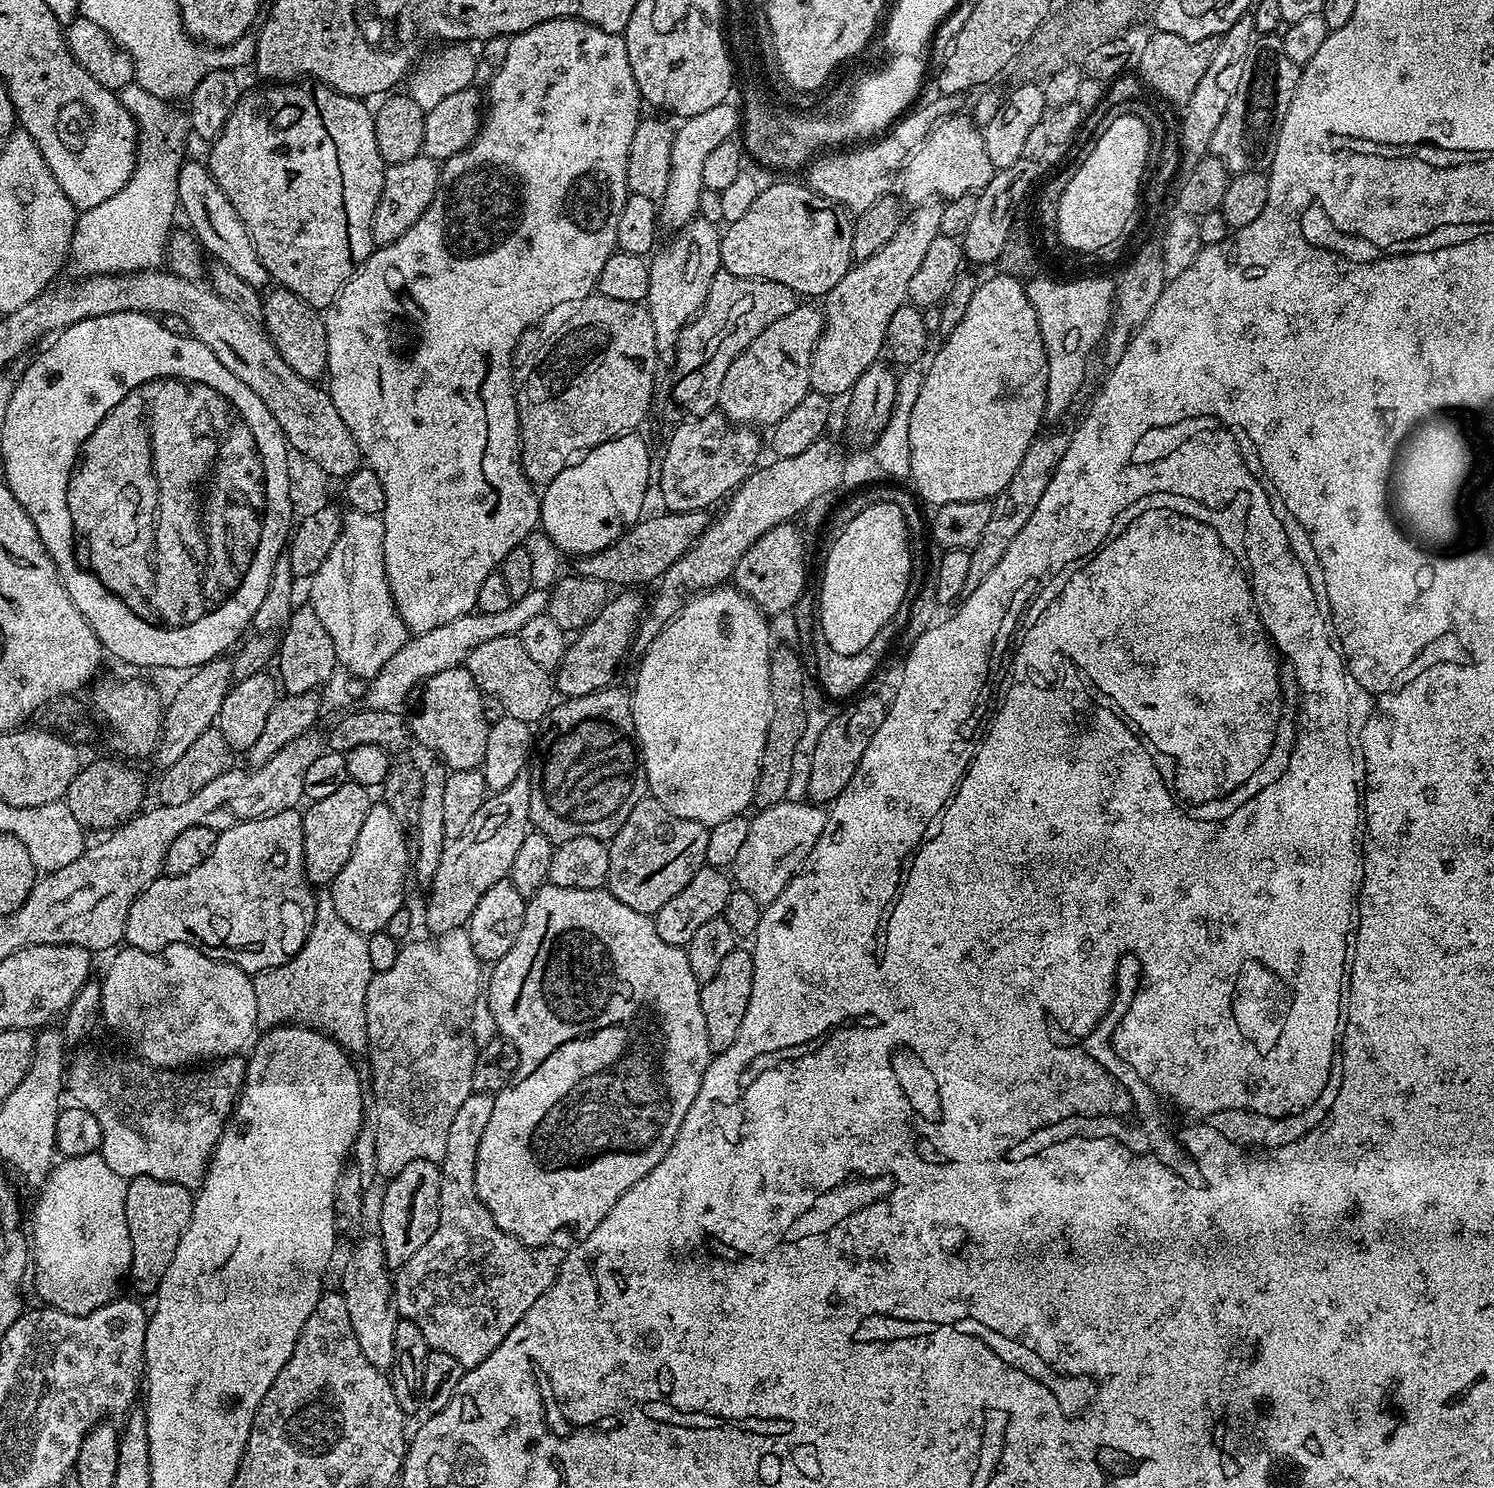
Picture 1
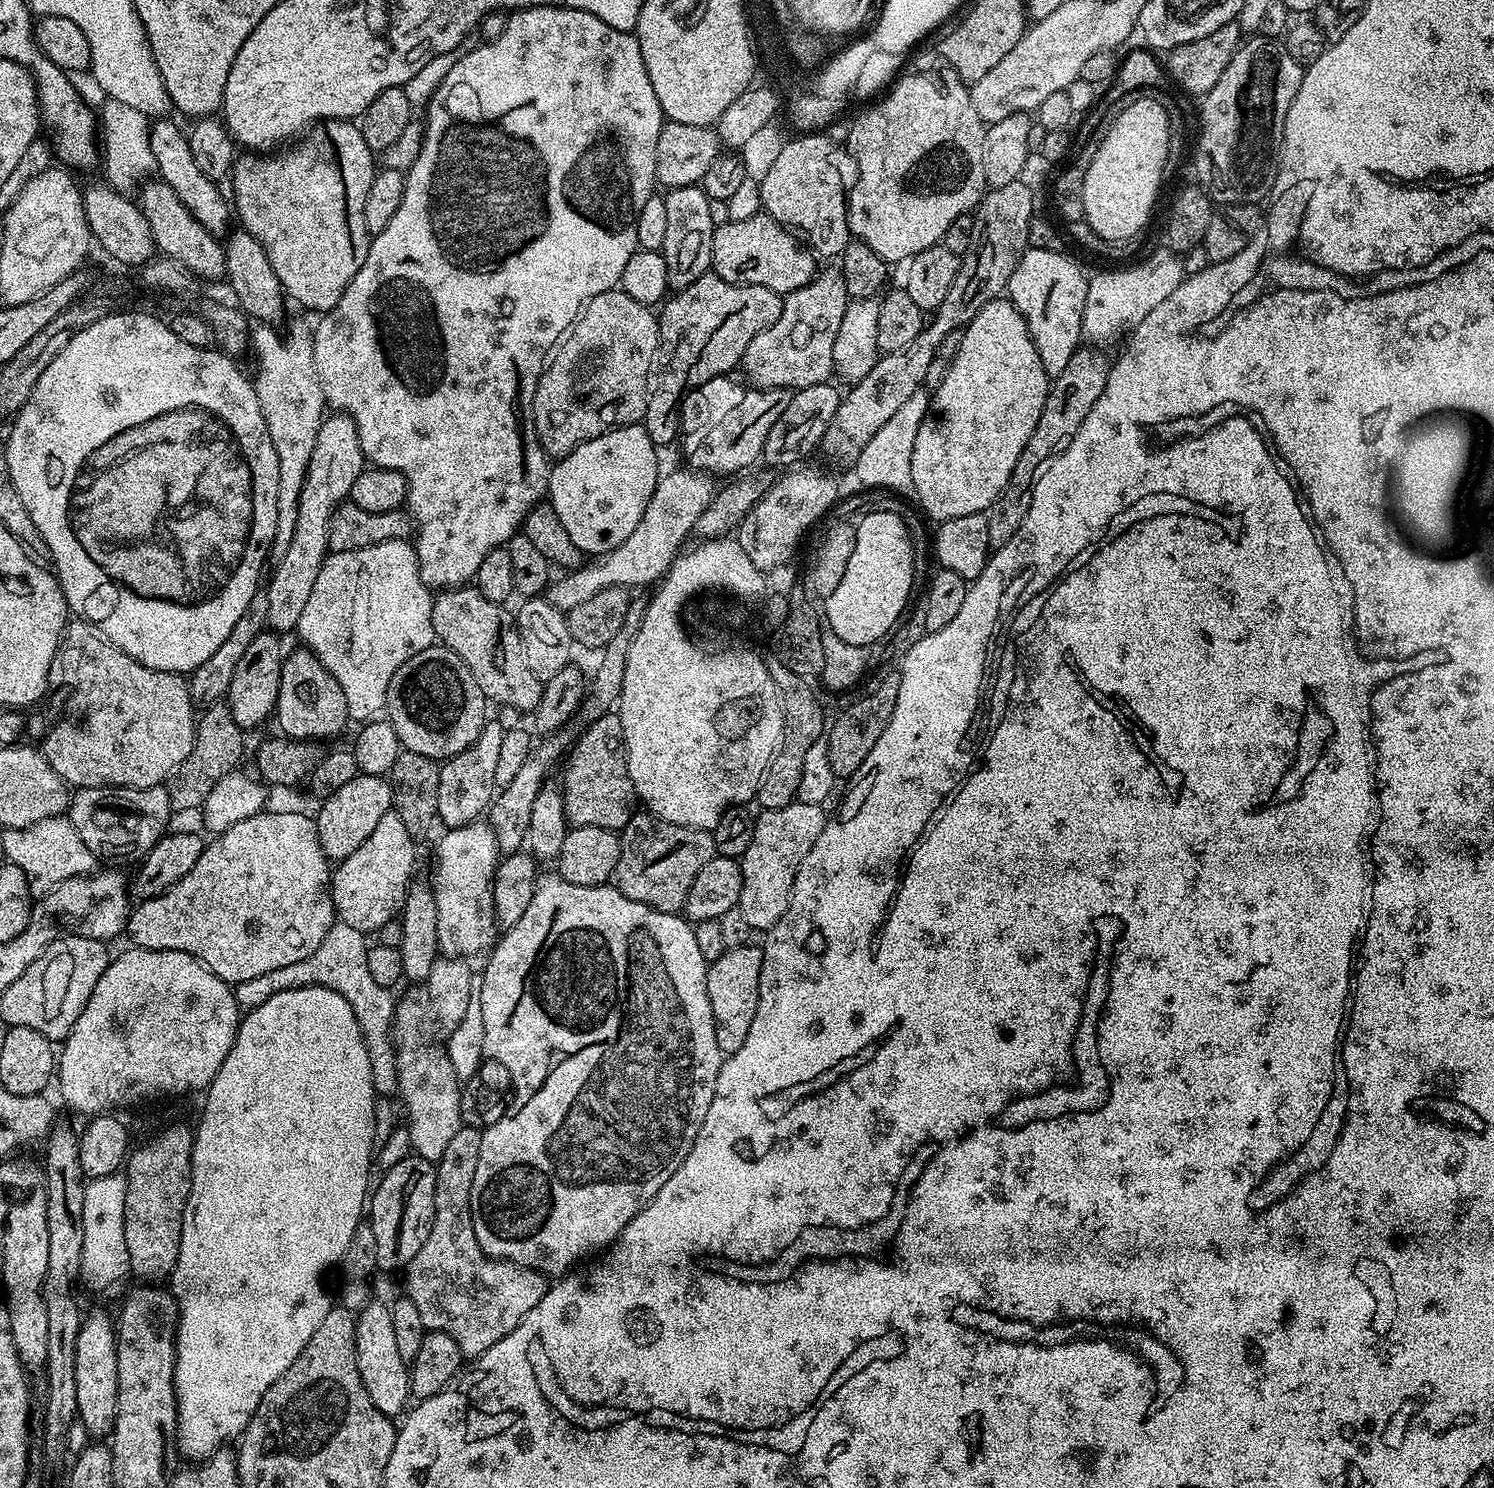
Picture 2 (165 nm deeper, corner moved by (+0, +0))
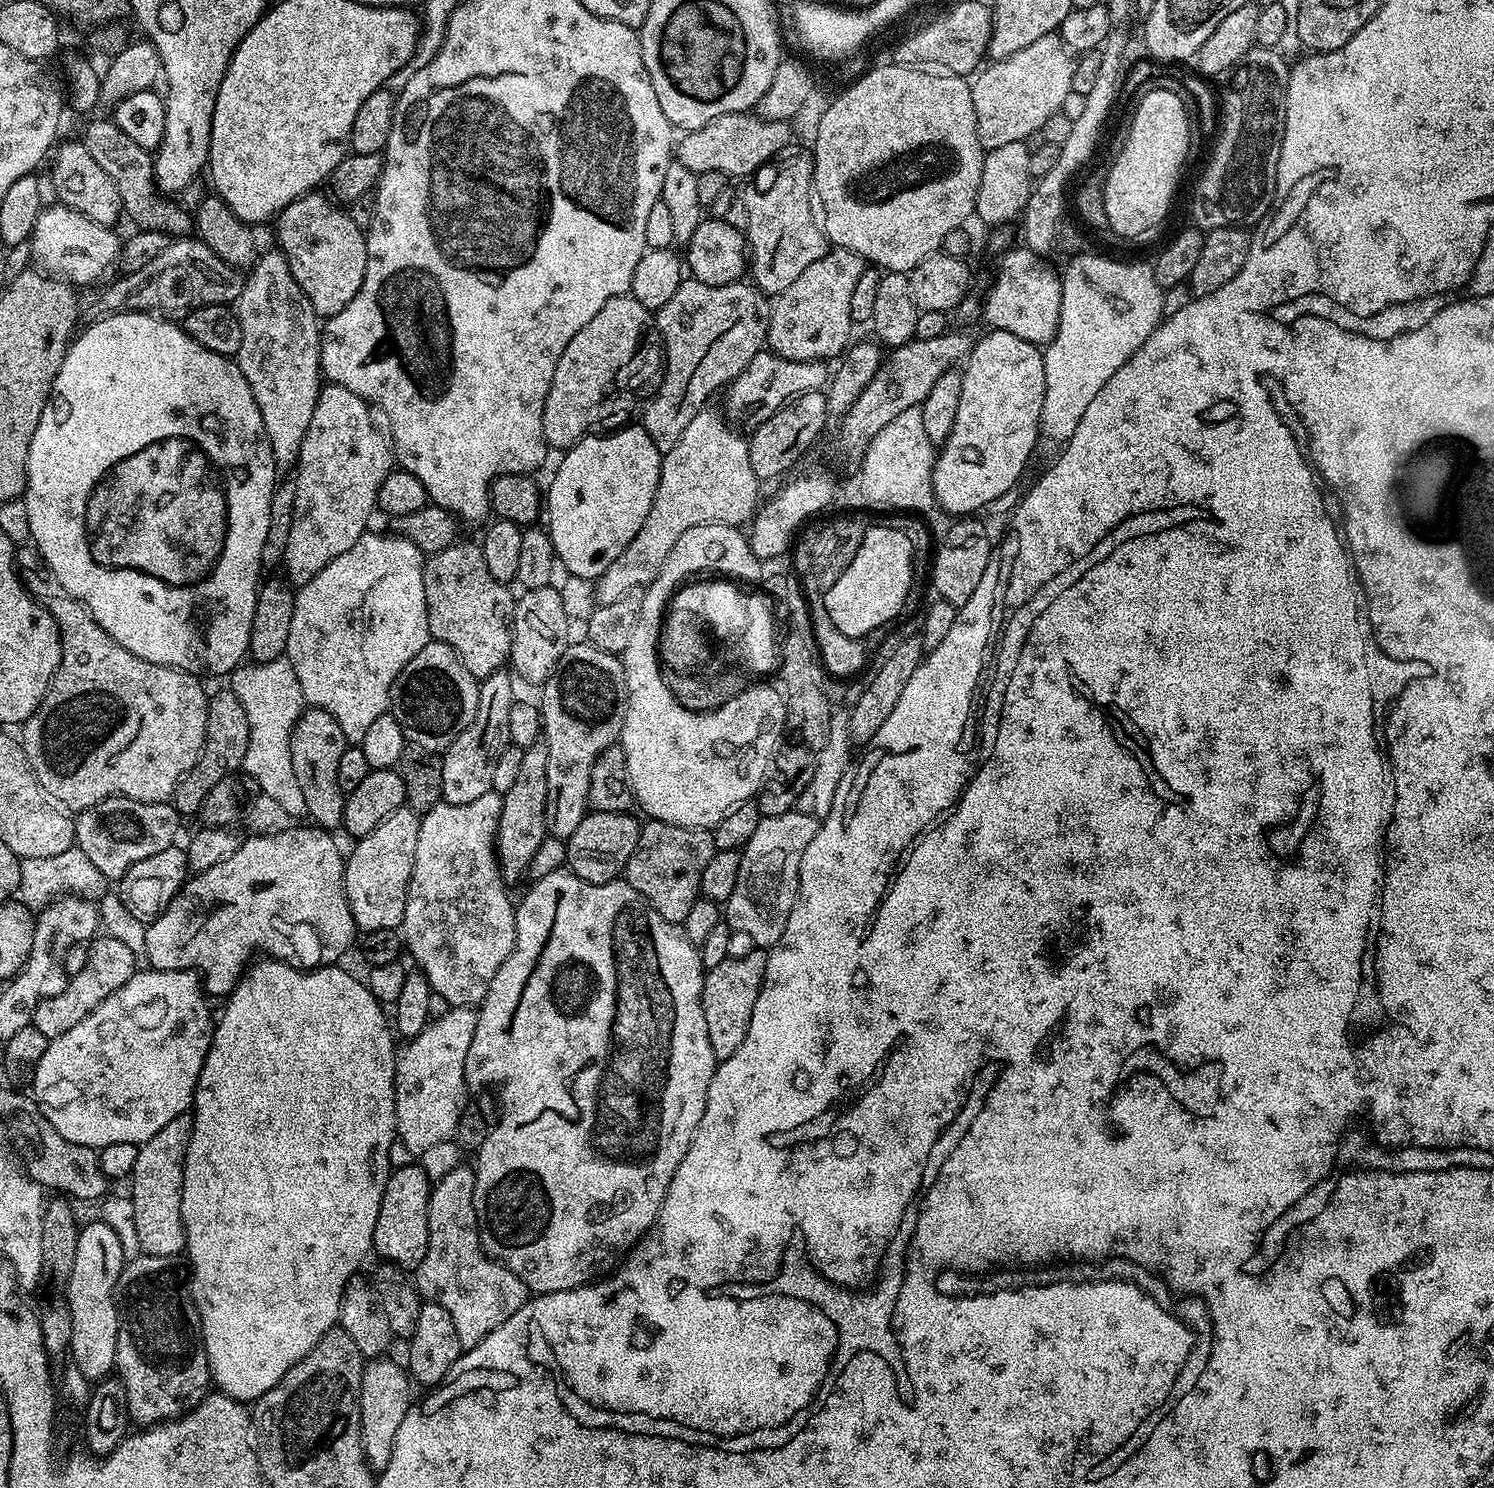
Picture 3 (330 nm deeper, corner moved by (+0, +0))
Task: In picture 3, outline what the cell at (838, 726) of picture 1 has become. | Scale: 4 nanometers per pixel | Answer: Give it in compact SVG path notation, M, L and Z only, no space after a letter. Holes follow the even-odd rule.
M920 634L896 636L874 652L874 660L877 660L880 665L877 666L876 673L869 678L864 693L856 700L856 705L850 708L848 731L851 732L853 741L871 742L874 734L882 730L882 722L886 722L886 718L890 718L890 713L894 711L894 706L898 706L898 698L902 698L902 690L906 690L906 682L910 682L914 670L925 655L924 637Z

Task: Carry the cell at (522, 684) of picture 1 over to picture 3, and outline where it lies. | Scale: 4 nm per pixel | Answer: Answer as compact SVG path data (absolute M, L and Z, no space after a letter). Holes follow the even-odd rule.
M457 542L446 550L433 552L424 562L424 585L426 586L426 614L428 615L428 635L431 639L449 644L456 657L470 670L470 674L483 678L501 671L509 663L512 655L512 610L514 592L509 585L498 582L486 570L486 558L482 558L479 543Z

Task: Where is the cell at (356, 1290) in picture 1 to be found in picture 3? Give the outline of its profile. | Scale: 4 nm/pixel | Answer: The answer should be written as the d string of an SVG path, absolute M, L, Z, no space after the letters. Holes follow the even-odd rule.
M372 1358L364 1365L360 1383L360 1429L362 1446L373 1470L382 1470L394 1454L394 1437L398 1435L398 1426L406 1418L409 1408L414 1403L413 1385L403 1363L395 1364L389 1358Z

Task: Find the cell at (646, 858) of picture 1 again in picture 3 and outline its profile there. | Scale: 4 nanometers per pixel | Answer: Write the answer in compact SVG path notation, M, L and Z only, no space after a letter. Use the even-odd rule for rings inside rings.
M653 819L647 823L640 829L638 846L634 846L634 854L630 854L630 862L624 867L623 879L638 890L642 899L658 910L666 922L683 925L690 906L701 899L702 870L706 870L706 862L710 862L718 850L716 837L707 828L674 826Z

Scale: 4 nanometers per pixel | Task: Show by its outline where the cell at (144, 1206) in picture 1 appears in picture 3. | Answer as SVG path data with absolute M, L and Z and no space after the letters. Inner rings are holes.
M191 1111L178 1114L166 1122L154 1138L138 1147L138 1159L130 1177L130 1195L134 1202L134 1223L138 1230L140 1251L145 1256L179 1257L185 1251L186 1237L182 1222L182 1190L184 1189L184 1159L192 1137Z

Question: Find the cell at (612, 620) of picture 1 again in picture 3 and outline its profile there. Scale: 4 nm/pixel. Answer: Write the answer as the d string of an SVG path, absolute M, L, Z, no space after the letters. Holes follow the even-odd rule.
M540 739L534 746L524 749L522 762L514 786L503 793L502 814L496 831L496 858L500 862L500 875L512 882L523 877L530 866L530 858L538 854L546 830L546 742Z

